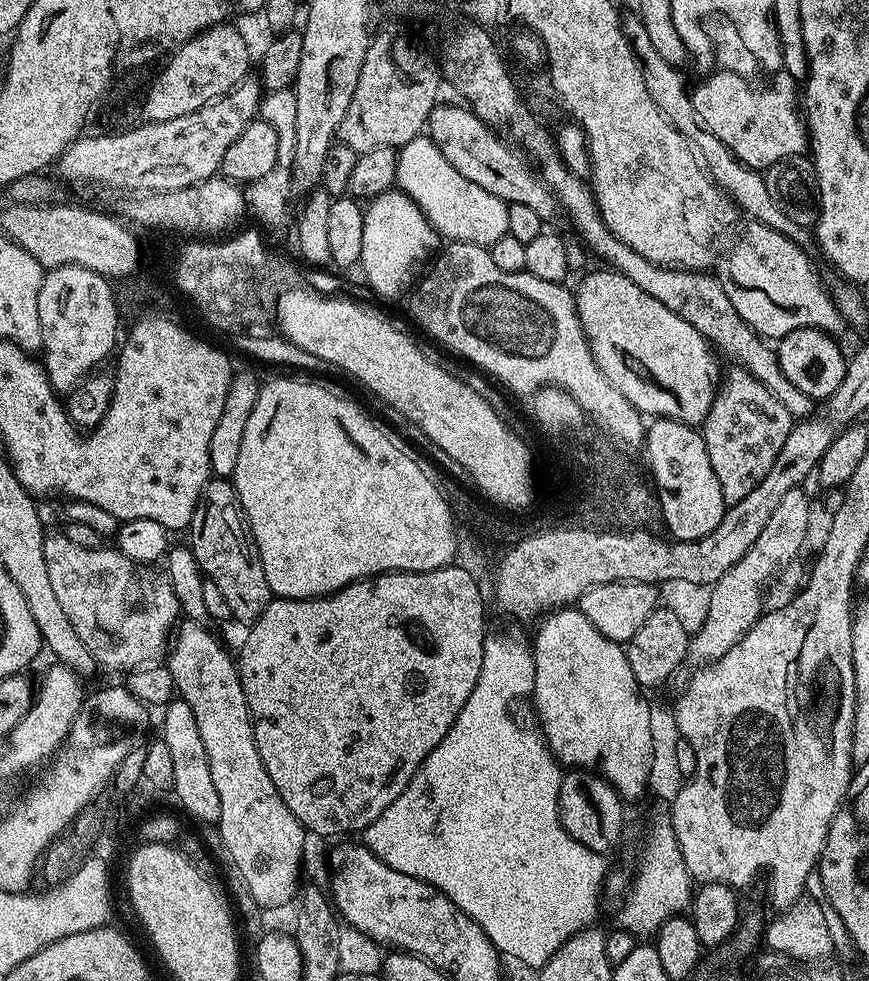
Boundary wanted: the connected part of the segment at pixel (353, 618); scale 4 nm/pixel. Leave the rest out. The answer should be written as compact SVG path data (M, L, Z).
M460 566L435 568L429 572L381 572L379 576L356 580L331 596L321 596L315 600L274 598L247 629L248 637L238 655L238 671L240 685L246 694L246 706L252 715L254 742L258 746L262 766L266 766L266 774L270 774L270 782L274 782L274 790L278 790L290 814L294 814L294 818L298 818L298 822L311 835L312 832L316 836L363 833L375 822L378 814L382 814L382 810L386 810L386 806L390 806L390 802L394 802L394 798L406 790L410 778L414 778L430 750L434 750L434 746L446 738L450 726L454 726L454 718L458 718L462 706L466 706L466 698L470 698L470 690L474 690L474 682L478 682L478 674L482 670L486 625L480 590L482 588L476 577Z

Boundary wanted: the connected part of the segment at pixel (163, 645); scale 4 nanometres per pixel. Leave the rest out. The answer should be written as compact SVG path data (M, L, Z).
M64 534L45 535L44 561L50 570L50 586L54 586L62 611L66 613L66 618L70 618L70 626L78 630L78 638L86 642L86 650L94 654L97 665L104 667L105 664L108 668L117 668L121 674L127 674L137 668L159 665L167 657L174 629L182 616L178 594L174 594L174 586L170 586L167 571L151 564L134 562L116 550L107 552L95 546L78 546Z

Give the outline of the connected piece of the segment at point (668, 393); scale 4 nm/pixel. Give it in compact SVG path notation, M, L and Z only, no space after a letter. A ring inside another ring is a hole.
M612 270L591 272L592 271L589 271L587 273L589 276L581 282L580 289L578 287L575 289L574 295L576 298L576 313L580 319L580 325L586 334L588 345L594 354L594 358L598 362L598 366L602 370L602 374L606 374L606 378L614 386L614 390L618 390L618 394L622 394L622 398L626 398L626 402L630 402L645 417L667 418L669 420L677 420L683 424L691 424L693 426L703 425L704 419L710 414L710 406L714 402L714 398L716 397L716 390L718 387L718 372L716 376L717 353L714 351L712 344L705 340L703 334L699 333L698 330L696 330L694 326L690 324L690 322L684 321L678 316L678 314L674 314L673 311L668 310L666 306L658 302L657 298L646 298L646 296L638 296L638 304L630 304L632 296L630 296L630 298L622 298L620 294L610 294L610 292L606 290L606 284L612 284L612 280L614 280L614 284L618 282L618 288L620 288L620 280L623 277L623 274L620 272L616 271L616 278L612 278ZM642 302L644 302L644 304L650 304L650 306L654 306L654 308L646 308L646 310L642 310L642 308L636 308L636 306L640 306Z

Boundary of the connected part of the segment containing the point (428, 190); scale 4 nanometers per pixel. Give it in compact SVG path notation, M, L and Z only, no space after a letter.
M427 134L415 136L398 152L395 187L409 196L445 241L490 246L508 235L508 205L458 174Z

